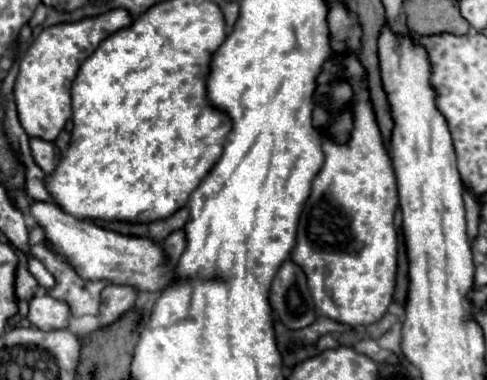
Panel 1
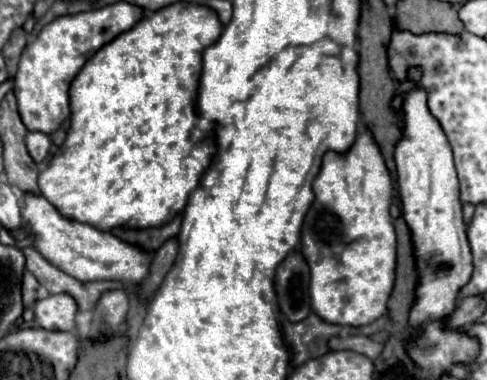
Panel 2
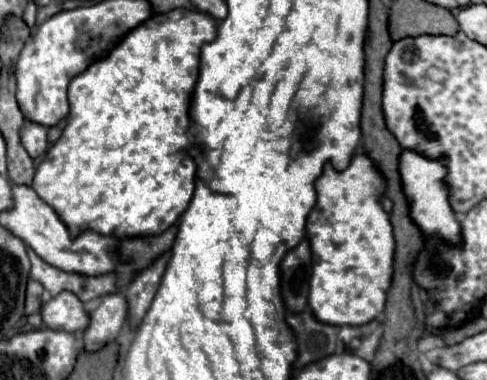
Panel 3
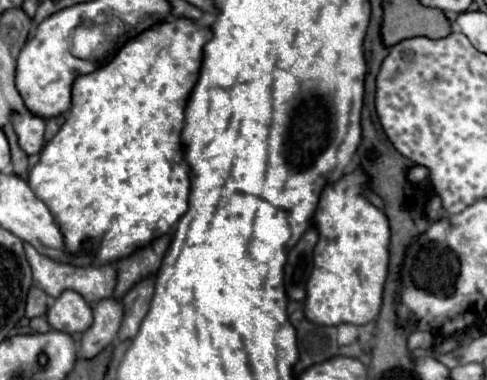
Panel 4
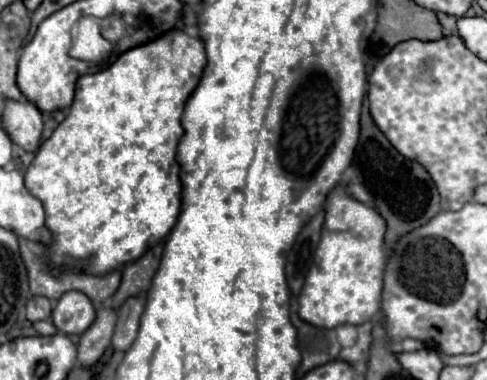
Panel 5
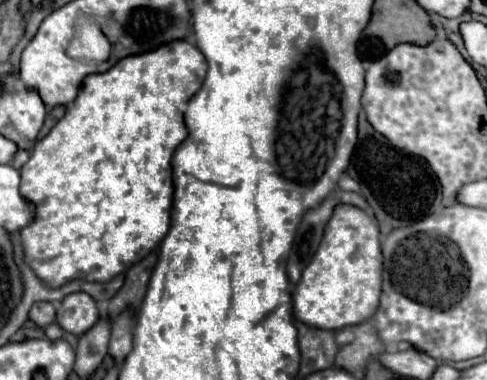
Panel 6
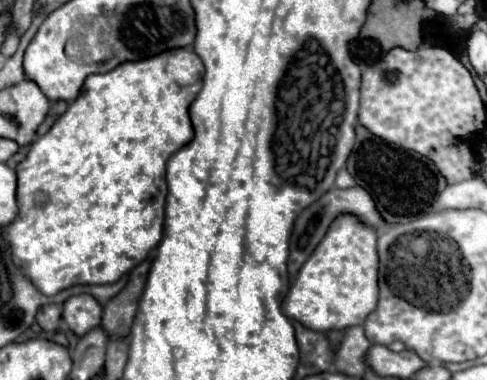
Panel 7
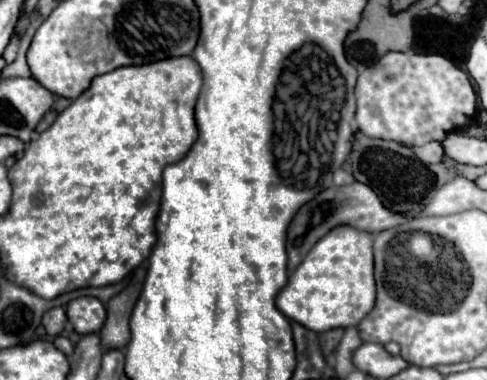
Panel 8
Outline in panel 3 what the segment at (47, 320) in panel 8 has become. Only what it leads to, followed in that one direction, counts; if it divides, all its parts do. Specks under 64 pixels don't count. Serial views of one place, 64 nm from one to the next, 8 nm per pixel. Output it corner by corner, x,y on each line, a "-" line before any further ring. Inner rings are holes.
30,280
28,282
28,288
26,288
26,316
30,314
38,314
40,312
40,294
42,294
42,284
36,282
36,280

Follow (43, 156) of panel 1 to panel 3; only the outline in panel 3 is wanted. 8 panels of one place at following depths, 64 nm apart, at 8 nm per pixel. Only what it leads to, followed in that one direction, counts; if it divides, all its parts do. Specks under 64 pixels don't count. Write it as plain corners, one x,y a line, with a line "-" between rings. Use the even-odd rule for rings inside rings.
26,120
24,126
20,128
20,142
26,148
26,152
30,154
30,158
38,158
48,150
48,142
46,142
46,126
36,124

